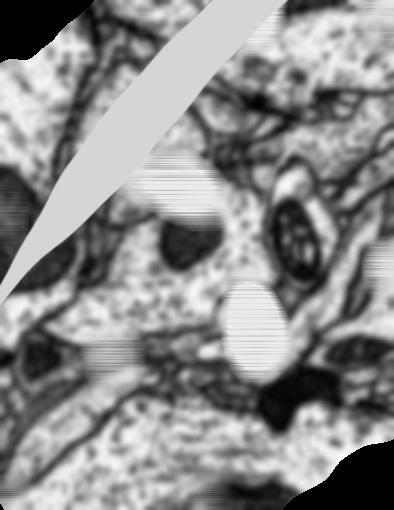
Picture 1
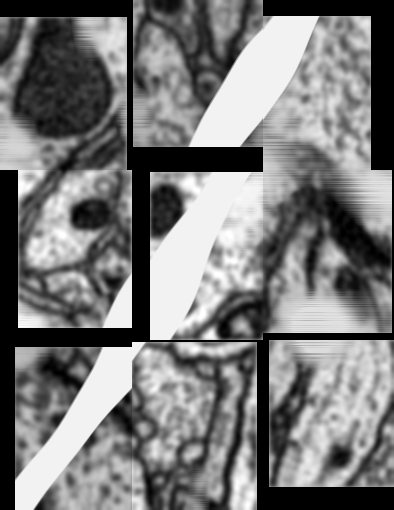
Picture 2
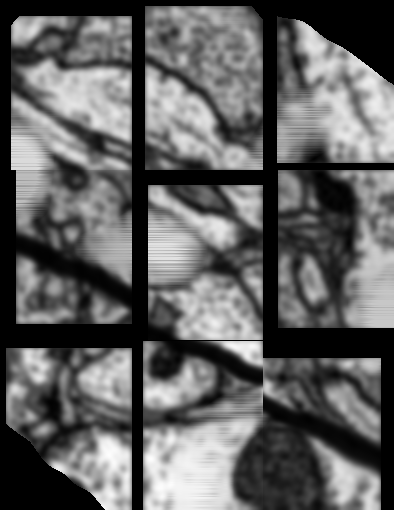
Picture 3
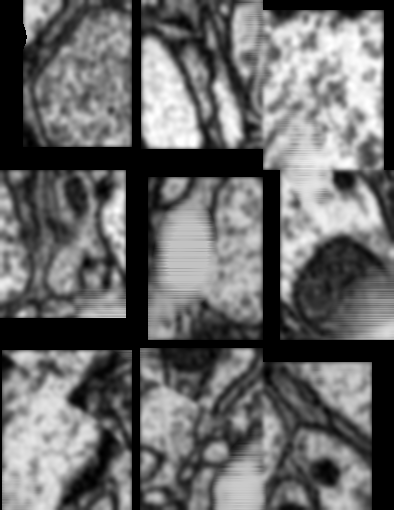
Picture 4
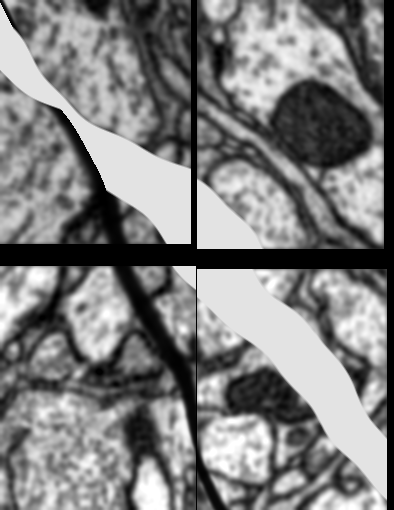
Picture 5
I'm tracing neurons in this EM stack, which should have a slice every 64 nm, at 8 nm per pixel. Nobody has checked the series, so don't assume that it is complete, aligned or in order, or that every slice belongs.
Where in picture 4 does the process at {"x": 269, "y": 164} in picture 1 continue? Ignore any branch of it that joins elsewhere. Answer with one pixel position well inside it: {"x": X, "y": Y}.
{"x": 164, "y": 418}

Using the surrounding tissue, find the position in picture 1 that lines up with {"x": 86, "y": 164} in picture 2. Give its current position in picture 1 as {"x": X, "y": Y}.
{"x": 110, "y": 228}

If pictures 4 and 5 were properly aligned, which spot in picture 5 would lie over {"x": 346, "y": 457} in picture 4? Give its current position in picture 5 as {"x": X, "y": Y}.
{"x": 362, "y": 288}

